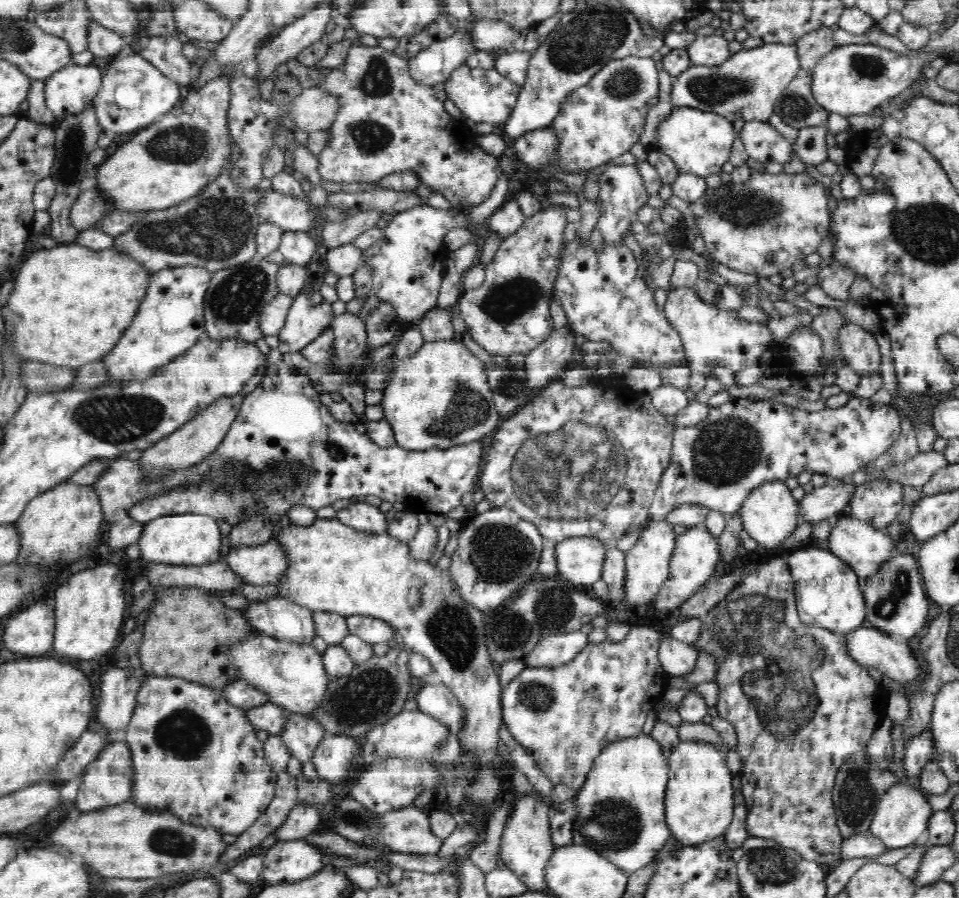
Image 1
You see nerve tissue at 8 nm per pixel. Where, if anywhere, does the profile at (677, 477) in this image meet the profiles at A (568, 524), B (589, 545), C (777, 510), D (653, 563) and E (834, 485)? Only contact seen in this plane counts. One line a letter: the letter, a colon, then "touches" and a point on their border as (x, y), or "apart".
A: touches (661, 474)
B: apart
C: touches (756, 487)
D: touches (656, 520)
E: touches (839, 478)

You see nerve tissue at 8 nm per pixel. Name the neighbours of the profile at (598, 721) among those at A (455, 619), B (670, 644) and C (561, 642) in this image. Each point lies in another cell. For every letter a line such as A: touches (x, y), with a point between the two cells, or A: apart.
A: touches (501, 704)
B: touches (660, 662)
C: touches (562, 663)

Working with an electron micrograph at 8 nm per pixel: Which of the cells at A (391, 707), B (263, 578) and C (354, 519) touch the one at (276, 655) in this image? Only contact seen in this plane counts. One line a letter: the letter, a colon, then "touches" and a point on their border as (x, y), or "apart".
A: touches (321, 699)
B: apart
C: apart

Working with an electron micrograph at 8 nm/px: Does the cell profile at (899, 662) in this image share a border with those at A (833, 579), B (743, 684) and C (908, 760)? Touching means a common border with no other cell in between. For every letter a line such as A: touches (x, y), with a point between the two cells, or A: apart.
A: touches (853, 629)
B: touches (849, 655)
C: apart

